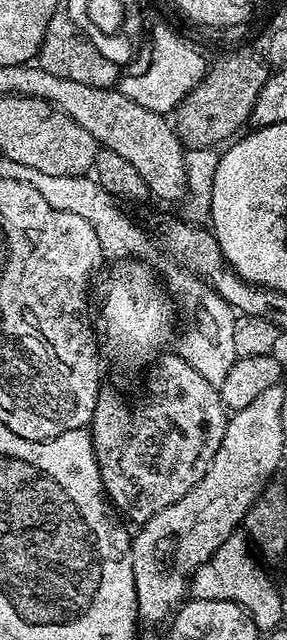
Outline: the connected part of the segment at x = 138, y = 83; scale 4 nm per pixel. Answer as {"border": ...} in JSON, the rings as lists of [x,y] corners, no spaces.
{"border":[[[163,28],[157,30],[156,38],[153,38],[151,52],[146,56],[148,61],[144,74],[139,71],[134,77],[128,77],[124,73],[119,78],[119,89],[128,100],[149,108],[151,112],[168,115],[176,111],[177,105],[185,99],[187,92],[199,83],[207,71],[206,55],[185,46],[185,42],[179,42]]]}

